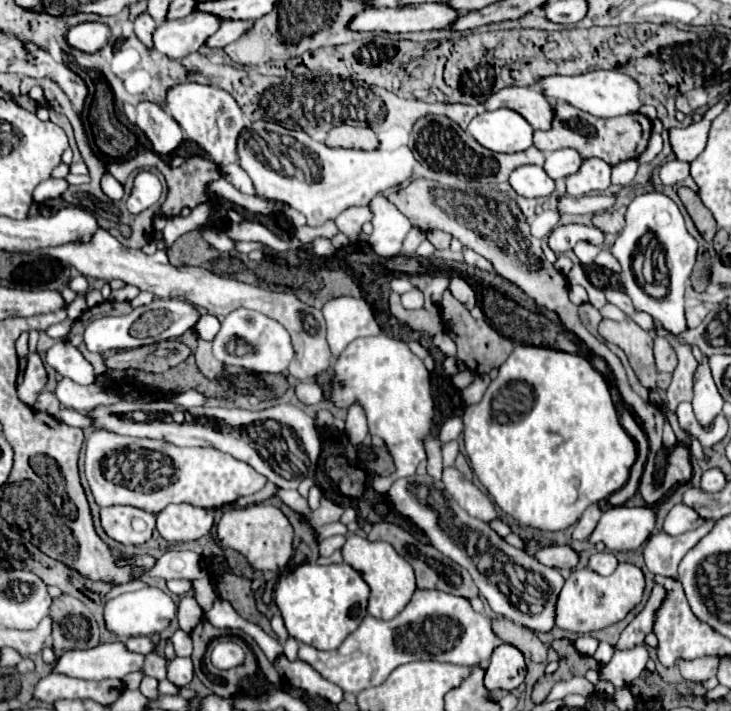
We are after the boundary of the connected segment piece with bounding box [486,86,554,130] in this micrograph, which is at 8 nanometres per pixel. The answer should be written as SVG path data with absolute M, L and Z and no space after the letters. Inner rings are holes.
M510 86L504 88L486 100L488 110L496 108L510 108L522 114L536 130L546 130L554 122L554 106L546 96L542 96L542 90L532 86Z

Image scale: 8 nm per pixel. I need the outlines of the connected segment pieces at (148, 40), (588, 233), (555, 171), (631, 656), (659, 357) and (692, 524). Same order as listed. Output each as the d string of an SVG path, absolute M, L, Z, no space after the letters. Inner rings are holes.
M148 12L140 14L136 20L134 20L134 30L136 30L136 36L140 38L140 42L148 48L152 48L152 32L154 32L156 24L152 20L152 16Z
M568 224L568 226L558 226L550 232L548 236L548 246L556 252L568 252L576 246L576 242L586 240L590 244L602 244L604 234L594 228L594 226L580 226L580 224Z
M572 148L548 152L546 154L546 162L544 162L544 170L548 172L550 178L562 180L562 178L578 172L578 168L582 166L582 160L584 158L578 156L578 152L574 152Z
M634 646L630 650L620 650L612 656L612 660L604 666L600 680L610 680L616 686L628 686L636 680L648 662L646 646Z
M660 336L654 338L654 358L656 358L656 368L660 372L672 372L676 368L676 354L666 338Z
M678 504L678 506L674 506L674 508L670 510L670 514L666 516L666 520L664 520L664 532L666 532L666 534L672 534L672 536L684 534L684 532L688 532L688 530L698 528L702 522L704 522L704 520L702 520L692 508L688 508L686 504Z

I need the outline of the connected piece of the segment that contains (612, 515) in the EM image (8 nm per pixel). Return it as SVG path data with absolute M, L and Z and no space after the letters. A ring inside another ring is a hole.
M648 506L608 508L588 540L590 544L604 542L610 552L636 550L648 540L650 532L654 530L654 520L656 510Z

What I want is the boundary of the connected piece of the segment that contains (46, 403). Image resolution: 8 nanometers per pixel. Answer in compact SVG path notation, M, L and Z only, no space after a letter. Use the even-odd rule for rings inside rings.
M44 390L44 392L40 392L40 396L38 396L38 400L36 400L34 408L36 408L38 412L46 412L46 414L56 414L56 412L60 410L60 402L58 402L58 398L56 398L56 396L52 394L52 392Z

